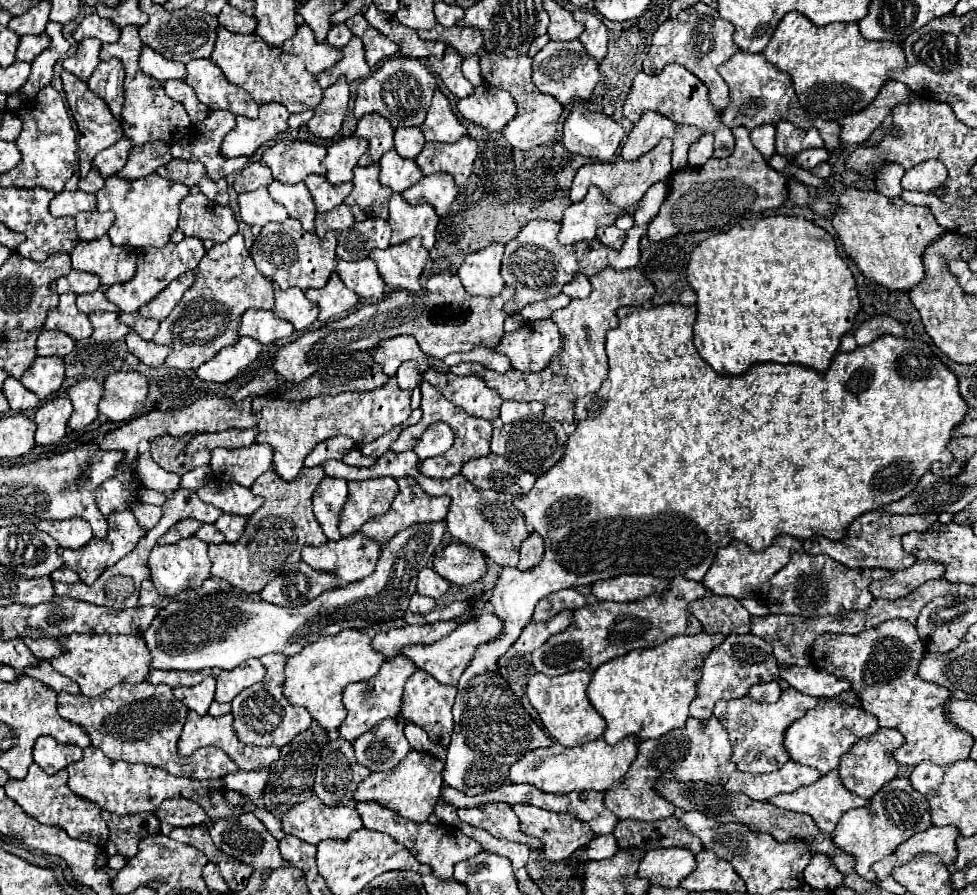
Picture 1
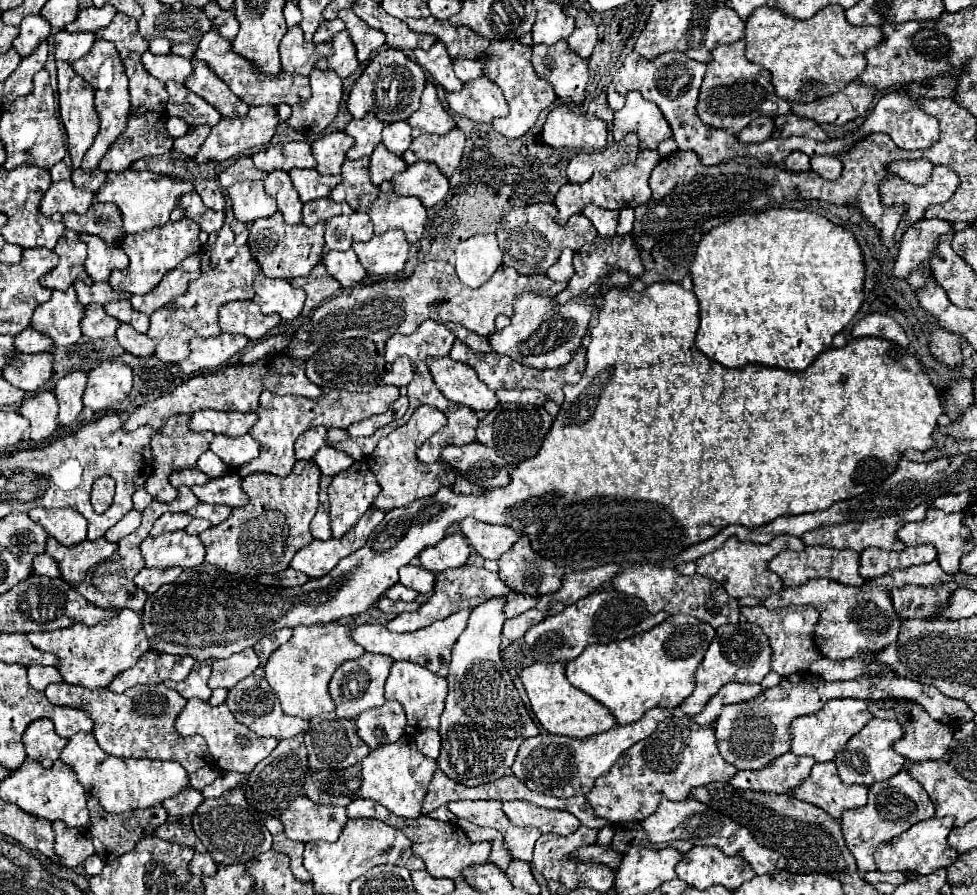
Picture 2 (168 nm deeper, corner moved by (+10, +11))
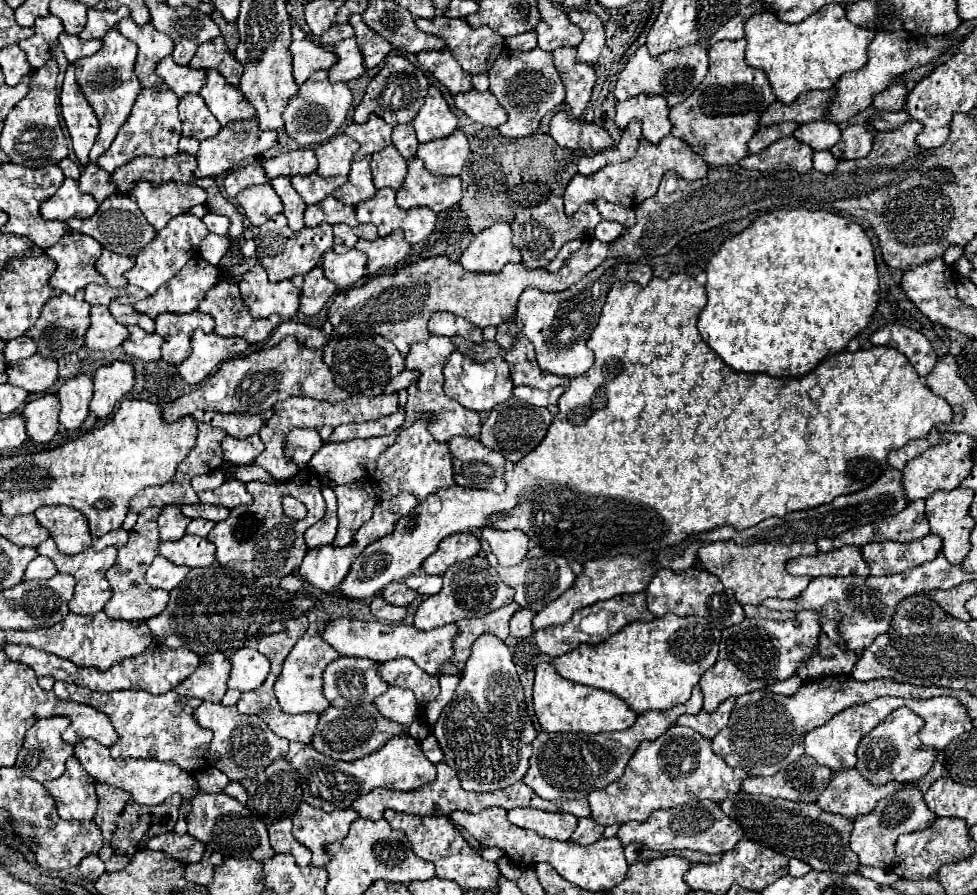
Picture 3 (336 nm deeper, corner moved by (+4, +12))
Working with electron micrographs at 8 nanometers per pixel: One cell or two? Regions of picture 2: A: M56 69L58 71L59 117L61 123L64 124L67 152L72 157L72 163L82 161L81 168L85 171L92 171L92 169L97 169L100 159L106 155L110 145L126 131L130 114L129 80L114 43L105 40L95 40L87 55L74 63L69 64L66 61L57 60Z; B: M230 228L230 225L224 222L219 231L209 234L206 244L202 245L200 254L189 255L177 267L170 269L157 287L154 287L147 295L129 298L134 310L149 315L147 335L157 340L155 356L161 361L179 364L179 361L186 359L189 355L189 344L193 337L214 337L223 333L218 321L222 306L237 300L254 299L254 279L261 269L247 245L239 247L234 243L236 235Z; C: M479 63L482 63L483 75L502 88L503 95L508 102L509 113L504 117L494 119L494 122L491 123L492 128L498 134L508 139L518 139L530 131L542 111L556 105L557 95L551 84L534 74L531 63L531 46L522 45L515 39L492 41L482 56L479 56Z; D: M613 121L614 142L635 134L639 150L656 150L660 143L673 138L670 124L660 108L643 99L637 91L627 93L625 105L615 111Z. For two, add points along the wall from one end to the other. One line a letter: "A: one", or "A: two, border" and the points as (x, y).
A: two, border (71, 64), (70, 66), (93, 90), (94, 107), (99, 119), (99, 130), (82, 160)
B: two, border (200, 254), (199, 274), (197, 277), (187, 285), (181, 294), (149, 316)
C: one
D: one

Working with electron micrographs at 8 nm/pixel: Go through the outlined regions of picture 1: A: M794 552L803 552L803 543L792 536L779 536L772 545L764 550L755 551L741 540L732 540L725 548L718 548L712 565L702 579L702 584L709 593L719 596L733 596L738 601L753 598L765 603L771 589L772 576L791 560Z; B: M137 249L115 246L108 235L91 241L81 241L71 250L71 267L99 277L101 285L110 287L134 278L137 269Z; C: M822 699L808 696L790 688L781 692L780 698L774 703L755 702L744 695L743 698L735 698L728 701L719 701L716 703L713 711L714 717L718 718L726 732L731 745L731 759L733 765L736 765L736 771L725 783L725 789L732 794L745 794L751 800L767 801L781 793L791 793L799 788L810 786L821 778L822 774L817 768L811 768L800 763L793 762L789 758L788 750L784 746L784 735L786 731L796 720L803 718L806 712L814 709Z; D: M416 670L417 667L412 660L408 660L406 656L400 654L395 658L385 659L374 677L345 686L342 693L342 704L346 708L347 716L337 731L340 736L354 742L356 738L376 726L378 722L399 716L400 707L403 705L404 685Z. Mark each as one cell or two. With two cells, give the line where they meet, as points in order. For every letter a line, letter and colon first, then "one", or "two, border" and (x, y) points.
A: one
B: one
C: two, border (790, 760), (788, 759), (773, 771), (757, 775), (736, 769)
D: one

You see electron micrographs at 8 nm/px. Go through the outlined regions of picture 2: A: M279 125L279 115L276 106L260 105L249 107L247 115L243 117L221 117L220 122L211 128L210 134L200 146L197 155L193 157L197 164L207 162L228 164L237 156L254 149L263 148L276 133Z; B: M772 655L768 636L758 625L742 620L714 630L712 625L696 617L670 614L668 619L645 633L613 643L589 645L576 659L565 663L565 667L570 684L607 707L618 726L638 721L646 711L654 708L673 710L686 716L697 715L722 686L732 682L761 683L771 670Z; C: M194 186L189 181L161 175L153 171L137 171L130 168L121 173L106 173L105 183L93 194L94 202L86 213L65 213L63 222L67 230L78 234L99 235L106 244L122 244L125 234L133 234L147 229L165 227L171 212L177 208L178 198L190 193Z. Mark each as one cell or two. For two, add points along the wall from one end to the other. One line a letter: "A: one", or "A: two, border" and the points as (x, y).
A: one
B: two, border (716, 630), (705, 650), (702, 660), (695, 669), (693, 690), (679, 705), (678, 711)
C: two, border (94, 201), (109, 201), (118, 209), (121, 219), (121, 231), (124, 234)

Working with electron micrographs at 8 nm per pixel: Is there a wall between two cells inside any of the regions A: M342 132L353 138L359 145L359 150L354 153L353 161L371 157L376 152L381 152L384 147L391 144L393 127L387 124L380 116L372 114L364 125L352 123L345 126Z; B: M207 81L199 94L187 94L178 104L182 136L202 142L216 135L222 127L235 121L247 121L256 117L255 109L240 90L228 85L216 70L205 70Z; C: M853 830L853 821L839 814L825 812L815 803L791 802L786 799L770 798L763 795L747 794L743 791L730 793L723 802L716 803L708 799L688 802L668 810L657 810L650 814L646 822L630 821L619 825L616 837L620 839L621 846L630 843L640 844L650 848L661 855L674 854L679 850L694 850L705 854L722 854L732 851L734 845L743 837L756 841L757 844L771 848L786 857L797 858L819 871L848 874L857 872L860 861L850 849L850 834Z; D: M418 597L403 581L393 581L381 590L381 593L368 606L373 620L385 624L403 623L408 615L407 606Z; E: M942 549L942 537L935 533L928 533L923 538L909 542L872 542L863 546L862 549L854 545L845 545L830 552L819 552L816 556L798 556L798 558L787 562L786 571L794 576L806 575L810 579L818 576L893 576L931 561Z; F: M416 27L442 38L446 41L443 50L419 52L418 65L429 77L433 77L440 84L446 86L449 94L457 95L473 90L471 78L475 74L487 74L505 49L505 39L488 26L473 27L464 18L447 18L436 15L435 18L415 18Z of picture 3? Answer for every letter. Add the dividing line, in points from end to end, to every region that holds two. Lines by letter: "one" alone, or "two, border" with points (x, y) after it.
A: one
B: two, border (199, 94), (212, 116), (223, 126)
C: two, border (719, 803), (719, 807), (739, 827), (744, 836)
D: two, border (380, 594), (388, 604), (406, 607)
E: two, border (861, 549), (863, 559), (867, 563), (870, 574)
F: two, border (446, 46), (459, 64), (472, 75)

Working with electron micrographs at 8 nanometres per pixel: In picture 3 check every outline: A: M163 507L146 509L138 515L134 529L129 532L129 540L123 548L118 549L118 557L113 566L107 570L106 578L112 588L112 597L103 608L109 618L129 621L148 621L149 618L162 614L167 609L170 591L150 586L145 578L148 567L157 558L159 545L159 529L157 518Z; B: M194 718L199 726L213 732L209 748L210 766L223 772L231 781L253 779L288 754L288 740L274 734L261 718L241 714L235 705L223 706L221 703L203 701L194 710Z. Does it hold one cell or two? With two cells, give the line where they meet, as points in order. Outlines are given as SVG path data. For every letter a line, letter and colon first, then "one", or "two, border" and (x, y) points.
A: one
B: one

